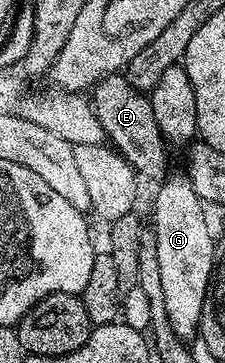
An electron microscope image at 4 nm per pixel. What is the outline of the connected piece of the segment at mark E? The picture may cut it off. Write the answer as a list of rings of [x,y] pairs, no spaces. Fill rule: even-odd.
[[[125,74],[107,75],[99,83],[95,83],[92,88],[92,102],[109,146],[119,151],[139,176],[158,175],[165,169],[168,144],[160,133],[160,125],[156,125],[152,105],[149,98],[137,91],[126,79]]]

